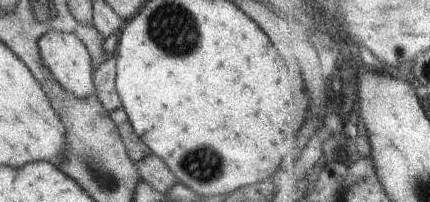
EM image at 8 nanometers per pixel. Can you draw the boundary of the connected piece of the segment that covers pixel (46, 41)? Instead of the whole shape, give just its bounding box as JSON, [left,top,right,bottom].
[38,30,95,98]

